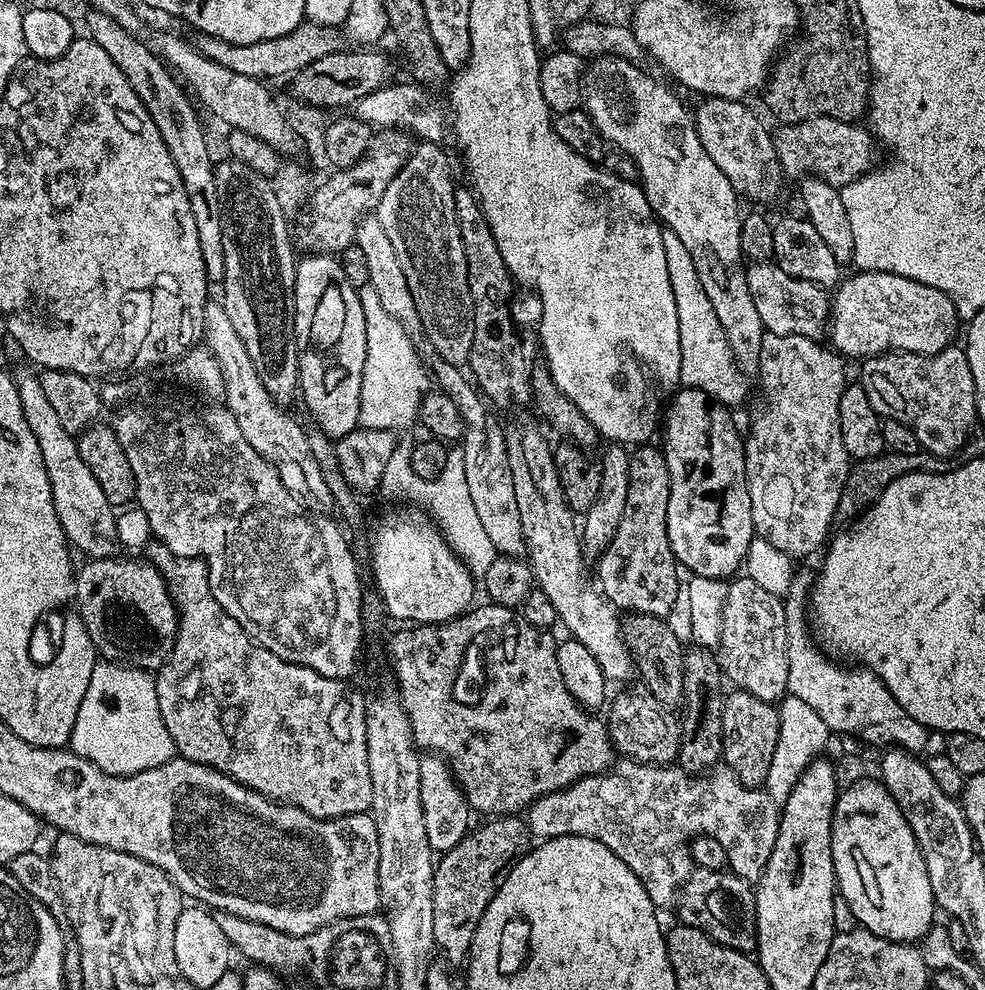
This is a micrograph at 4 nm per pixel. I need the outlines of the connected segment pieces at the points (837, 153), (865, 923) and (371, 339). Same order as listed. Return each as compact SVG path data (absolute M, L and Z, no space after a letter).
M819 116L818 118L810 118L803 120L797 124L785 124L775 133L776 141L776 156L780 159L780 171L785 177L804 178L812 177L830 182L830 186L843 189L850 182L860 179L868 172L871 172L874 167L872 159L876 156L876 148L878 149L877 141L874 139L871 131L867 127L861 126L856 122L839 120L838 118L826 118Z
M879 779L856 780L837 795L832 815L832 857L839 895L850 906L859 927L899 944L923 941L934 923L932 912L937 911L930 874L910 822L906 822L902 810L898 810L898 802L894 802L890 790Z
M371 286L359 289L366 318L366 366L362 374L360 424L378 430L401 430L417 423L420 400L429 391L430 372L416 353L413 337L390 314Z

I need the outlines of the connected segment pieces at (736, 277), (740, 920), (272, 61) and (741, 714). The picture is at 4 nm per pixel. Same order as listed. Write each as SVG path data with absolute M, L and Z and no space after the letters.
M620 56L595 57L584 70L583 111L611 147L613 144L620 148L616 150L636 163L657 220L667 231L678 234L682 246L688 248L698 282L702 282L702 290L706 290L714 314L722 322L736 365L745 377L755 377L760 370L762 338L766 333L748 289L740 233L741 201L726 174L706 154L696 133L693 113L684 109L683 102L662 81L647 76L640 67Z
M693 871L678 893L679 919L692 928L701 928L711 940L745 954L756 951L756 894L753 885L731 871Z
M305 22L299 24L290 34L282 34L282 38L266 38L253 44L231 44L222 38L197 35L194 45L210 62L218 62L218 66L226 66L226 70L234 70L234 74L246 74L246 78L273 82L279 76L291 78L298 70L310 66L318 58L331 52L341 51L340 36L337 29L323 28L321 24Z
M732 690L724 697L722 730L724 731L723 763L748 788L760 788L778 746L780 713L775 703L754 698L754 694Z

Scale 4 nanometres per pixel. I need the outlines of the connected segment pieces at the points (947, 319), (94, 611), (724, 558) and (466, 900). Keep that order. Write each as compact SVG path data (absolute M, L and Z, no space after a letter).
M860 270L855 274L857 276L852 276L849 280L848 277L841 279L830 300L830 319L826 325L826 336L827 339L832 339L830 341L831 347L841 357L860 356L859 358L867 358L869 356L883 356L885 352L917 352L920 356L932 356L935 352L940 352L943 348L949 347L955 341L952 339L956 336L956 324L958 325L956 307L949 296L942 294L942 290L934 290L922 282L914 282L912 278L902 278L890 270Z
M108 556L105 560L88 560L81 568L79 565L74 576L74 605L76 604L77 608L75 611L86 626L97 653L103 659L118 664L131 664L133 668L159 670L162 665L167 664L168 656L174 650L176 631L180 625L176 604L168 593L168 583L147 559L120 559Z
M681 387L662 416L662 451L670 478L666 530L672 553L681 569L689 568L693 576L712 579L735 577L747 561L748 547L754 539L744 473L744 440L736 433L728 412L725 405L702 390Z
M509 814L499 818L489 819L481 828L473 827L467 836L458 842L449 852L443 853L435 861L432 874L432 893L434 894L434 942L435 951L445 960L443 963L463 965L468 959L468 951L474 942L474 934L478 930L478 922L490 906L494 894L500 889L500 884L508 877L512 865L529 852L533 847L534 837L528 830L527 823L519 815Z

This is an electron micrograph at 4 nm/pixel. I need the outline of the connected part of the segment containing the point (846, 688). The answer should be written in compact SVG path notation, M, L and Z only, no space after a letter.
M785 603L784 613L786 614L786 630L788 631L788 645L786 646L786 658L788 659L787 695L802 698L802 702L806 702L806 706L810 706L810 710L814 710L814 714L818 714L818 718L822 718L822 722L826 722L829 733L855 736L865 745L884 744L883 746L903 748L905 752L913 754L923 753L923 748L928 744L928 736L930 737L929 729L925 728L923 724L919 724L914 718L910 718L910 714L906 714L906 710L902 710L902 706L898 706L894 694L890 694L890 690L884 683L869 668L863 666L842 668L835 664L838 662L831 655L821 651L810 631L805 605L803 608L800 604Z

